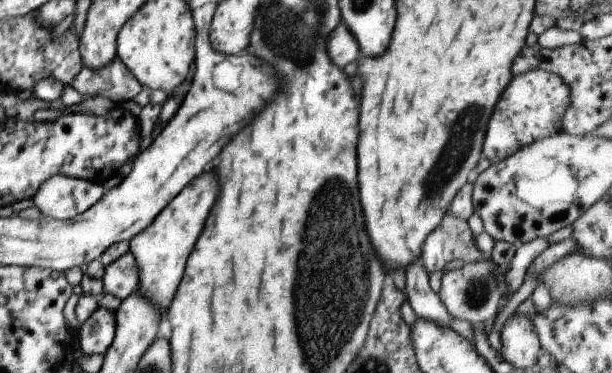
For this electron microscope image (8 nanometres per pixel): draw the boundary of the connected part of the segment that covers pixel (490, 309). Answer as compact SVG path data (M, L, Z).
M491 256L481 259L481 261L475 261L475 263L464 264L461 269L443 272L442 274L438 294L443 305L447 307L447 311L455 319L466 321L472 327L484 326L485 323L497 316L501 307L501 289L493 277L495 269L491 269L489 259Z

